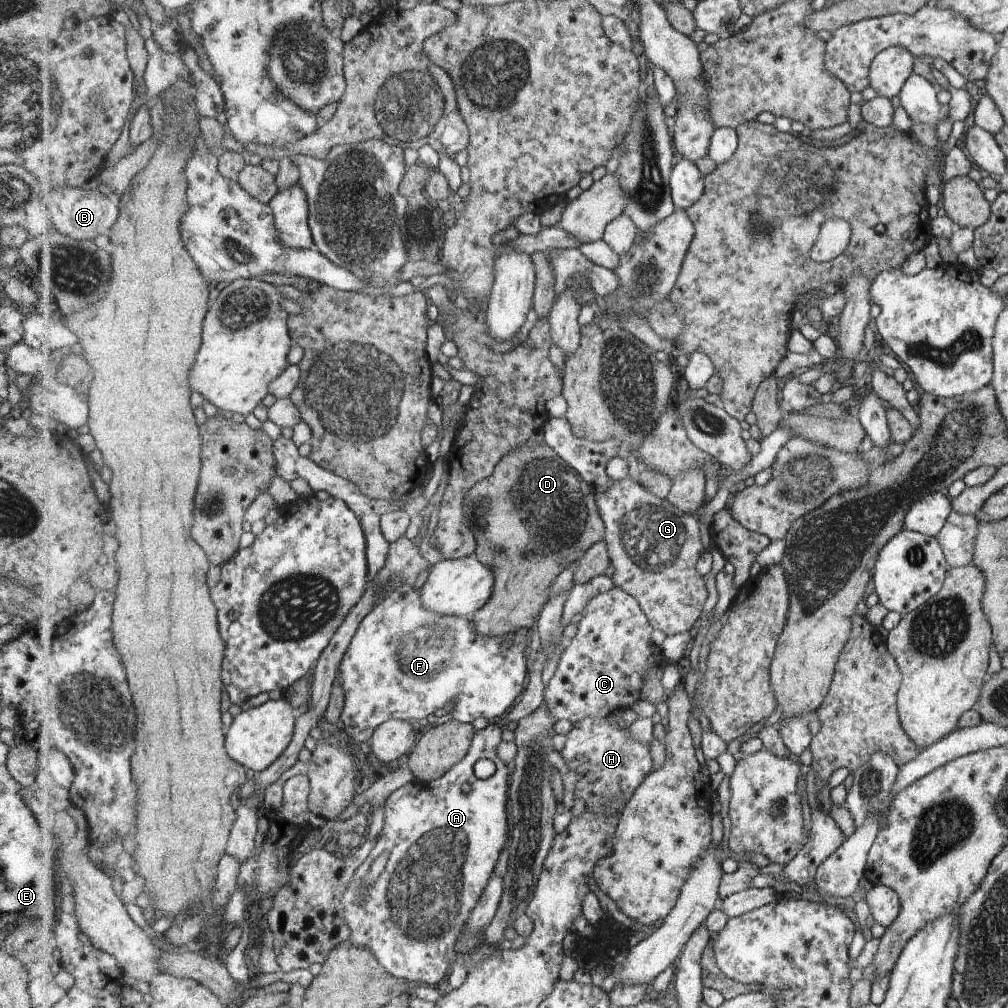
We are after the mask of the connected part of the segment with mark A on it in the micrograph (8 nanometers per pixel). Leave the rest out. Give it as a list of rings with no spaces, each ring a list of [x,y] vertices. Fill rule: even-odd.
[[[489,722],[483,730],[477,731],[465,759],[442,778],[431,783],[414,779],[391,793],[385,801],[386,824],[372,851],[372,860],[388,853],[386,870],[379,876],[371,896],[367,896],[367,904],[363,904],[361,910],[357,910],[347,898],[343,904],[347,912],[346,919],[352,928],[351,942],[373,952],[381,966],[396,978],[436,986],[450,974],[452,964],[447,962],[447,950],[457,946],[473,908],[482,898],[484,890],[488,889],[501,852],[509,847],[511,837],[507,806],[511,778],[507,764],[497,756],[497,746],[503,740],[501,734],[503,730],[500,723]],[[481,759],[489,759],[496,766],[494,775],[486,780],[479,780],[475,776],[475,764]],[[463,784],[470,785],[472,789],[463,792]]]

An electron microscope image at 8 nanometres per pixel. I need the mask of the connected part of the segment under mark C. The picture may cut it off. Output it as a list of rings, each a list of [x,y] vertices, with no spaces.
[[[611,588],[609,592],[591,598],[583,610],[583,618],[578,623],[578,633],[569,642],[561,660],[557,661],[557,671],[546,688],[544,699],[551,716],[556,720],[570,721],[572,725],[587,718],[605,719],[614,710],[631,709],[639,700],[645,686],[645,676],[649,670],[666,663],[660,650],[651,642],[653,626],[641,608],[637,598],[623,588]]]

